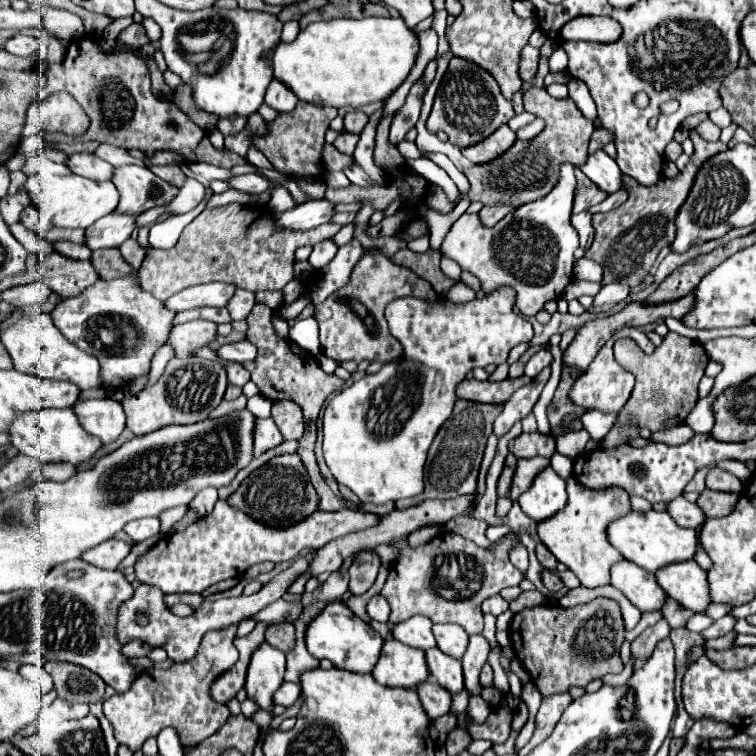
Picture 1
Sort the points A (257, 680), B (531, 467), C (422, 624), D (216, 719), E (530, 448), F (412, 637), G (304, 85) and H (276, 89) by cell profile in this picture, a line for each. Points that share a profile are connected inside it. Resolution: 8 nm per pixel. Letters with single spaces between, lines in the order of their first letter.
A
B
C F
D
E
G
H

